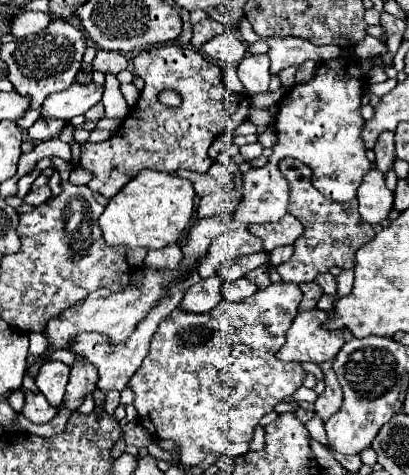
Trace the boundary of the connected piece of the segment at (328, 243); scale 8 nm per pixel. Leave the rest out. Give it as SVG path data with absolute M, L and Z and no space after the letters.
M284 158L280 162L280 172L290 184L290 204L288 212L294 214L302 226L304 234L296 240L294 256L284 262L274 266L274 270L282 276L282 282L312 282L318 274L328 272L330 268L354 268L354 254L360 248L360 244L372 240L374 230L368 222L360 220L356 200L350 202L332 202L324 198L314 186L312 186L312 170L302 164L296 158Z

